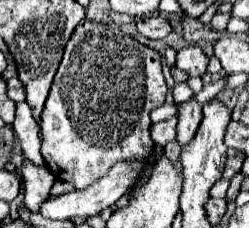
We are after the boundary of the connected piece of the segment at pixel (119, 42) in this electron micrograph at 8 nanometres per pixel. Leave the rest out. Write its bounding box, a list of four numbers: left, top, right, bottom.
[41,19,167,189]

